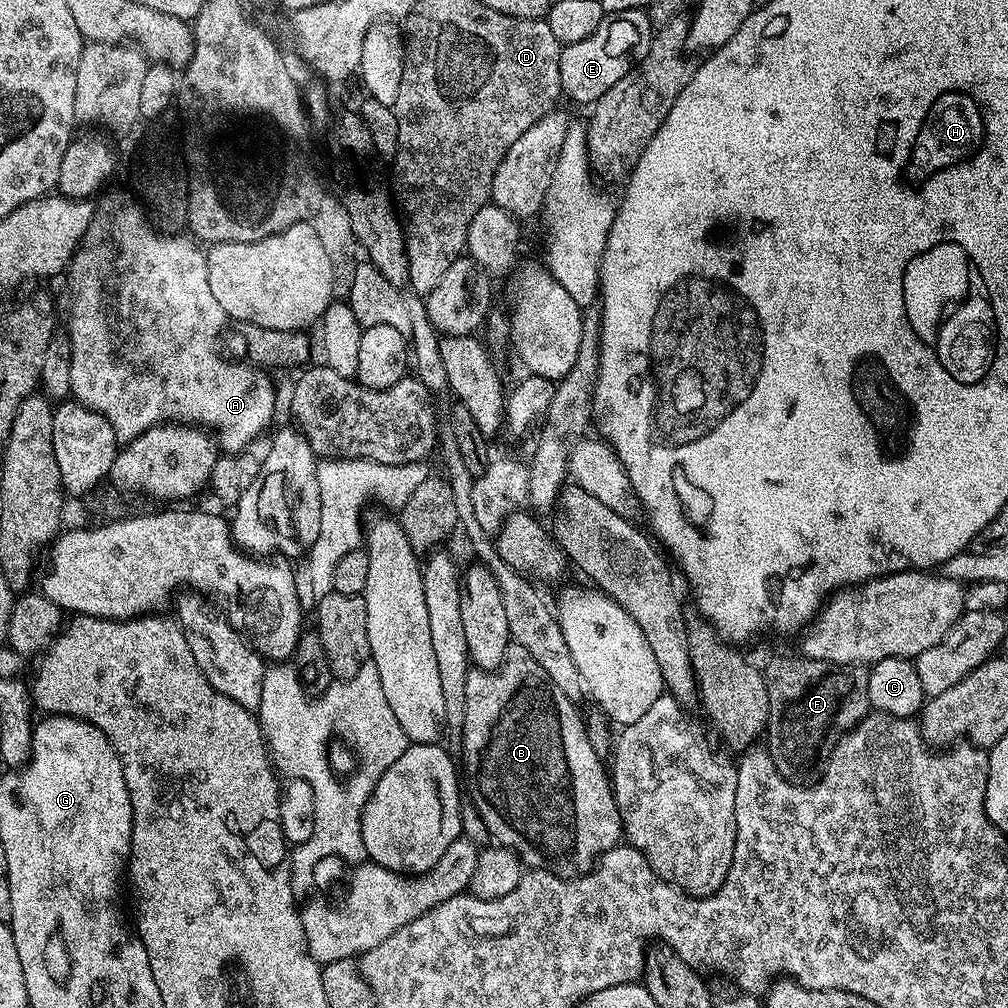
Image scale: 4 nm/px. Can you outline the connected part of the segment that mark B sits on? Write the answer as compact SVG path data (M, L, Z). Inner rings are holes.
M515 642L508 645L508 653L506 658L502 662L502 666L494 672L484 672L481 668L475 666L469 667L468 673L466 674L466 706L464 707L464 727L459 729L458 736L460 736L460 744L464 747L464 764L462 760L462 772L466 777L466 788L472 791L472 796L470 796L470 802L478 810L480 817L484 822L486 822L486 830L488 831L489 837L499 847L508 848L511 852L515 852L517 856L520 857L521 861L529 869L535 870L538 868L544 868L547 872L556 872L560 876L567 876L569 878L581 875L585 872L591 872L597 859L601 856L605 856L611 848L616 847L617 844L621 843L622 840L622 825L620 823L620 811L616 805L616 795L612 793L612 782L610 779L609 769L606 767L605 761L596 753L594 746L590 746L590 738L586 734L586 726L584 725L584 716L582 712L579 712L580 709L575 703L573 703L570 698L562 694L561 690L558 690L558 686L550 680L549 674L546 674L546 670L542 670L542 667L538 666L538 662L530 656L529 651L524 650L522 646L516 644Z

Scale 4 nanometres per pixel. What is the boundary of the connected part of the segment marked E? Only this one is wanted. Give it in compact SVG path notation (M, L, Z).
M643 8L622 10L609 15L590 34L590 38L582 38L582 42L566 44L560 50L560 91L565 97L577 100L580 104L595 104L614 82L618 82L635 68L650 50L650 42L654 35L652 19Z

